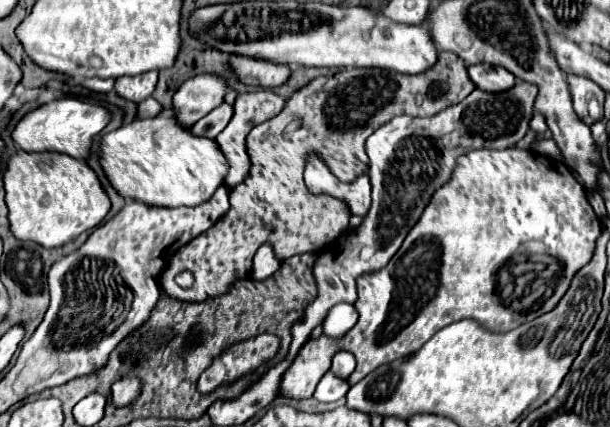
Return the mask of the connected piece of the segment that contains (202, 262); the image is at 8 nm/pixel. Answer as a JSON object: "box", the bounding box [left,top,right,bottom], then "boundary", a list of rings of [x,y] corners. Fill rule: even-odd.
{"box":[161,51,473,303],"boundary":[[[439,51],[437,63],[419,75],[405,75],[397,71],[385,71],[385,69],[343,69],[329,77],[315,77],[311,83],[295,91],[287,101],[279,115],[267,119],[265,123],[257,125],[247,139],[247,151],[251,157],[251,171],[245,177],[243,183],[231,189],[231,209],[205,233],[201,233],[193,243],[187,243],[187,247],[181,247],[177,255],[169,261],[169,267],[161,275],[161,287],[169,291],[169,295],[193,303],[193,301],[205,301],[207,297],[223,295],[229,285],[235,279],[249,277],[253,255],[257,247],[263,243],[271,243],[271,247],[277,251],[279,259],[289,259],[299,253],[319,251],[321,247],[329,245],[333,239],[341,235],[349,227],[349,209],[343,207],[339,199],[327,197],[327,195],[313,195],[305,183],[303,183],[303,171],[305,161],[309,153],[315,153],[329,171],[339,181],[353,181],[357,175],[365,173],[369,167],[365,153],[365,141],[371,133],[375,133],[383,123],[391,121],[397,115],[411,115],[411,117],[431,117],[449,105],[455,105],[463,101],[473,89],[473,81],[469,79],[465,61],[459,59],[455,53]],[[181,271],[193,273],[195,283],[189,289],[183,289],[175,283],[175,275]]]}

